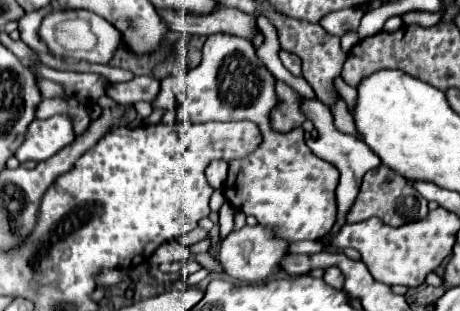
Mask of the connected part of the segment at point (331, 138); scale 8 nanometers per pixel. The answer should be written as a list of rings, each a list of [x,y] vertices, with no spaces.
[[[302,97],[300,99],[300,111],[314,123],[314,127],[318,131],[318,137],[316,139],[309,138],[306,140],[306,144],[316,155],[320,155],[322,159],[330,161],[340,171],[340,185],[336,189],[336,197],[338,197],[338,223],[330,231],[330,233],[336,233],[338,227],[344,225],[344,215],[348,213],[348,207],[352,207],[352,199],[358,195],[358,189],[360,189],[360,183],[362,183],[364,173],[370,171],[370,169],[374,169],[374,167],[378,167],[380,165],[380,159],[378,159],[378,155],[374,151],[370,151],[370,147],[364,141],[356,139],[354,135],[346,135],[346,133],[338,131],[334,127],[334,121],[332,121],[332,115],[330,115],[328,107],[322,101]]]

